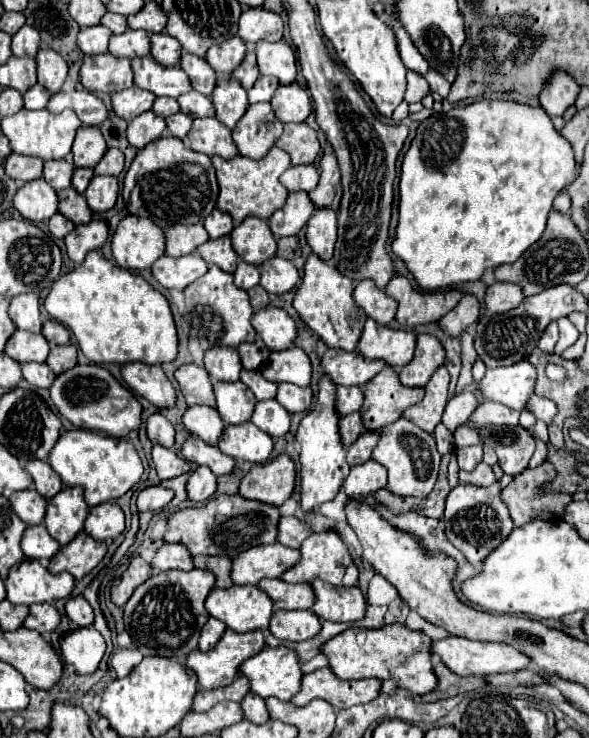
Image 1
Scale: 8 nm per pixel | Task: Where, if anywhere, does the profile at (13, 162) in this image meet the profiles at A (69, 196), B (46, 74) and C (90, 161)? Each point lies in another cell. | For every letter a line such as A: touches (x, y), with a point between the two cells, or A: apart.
A: apart
B: apart
C: apart

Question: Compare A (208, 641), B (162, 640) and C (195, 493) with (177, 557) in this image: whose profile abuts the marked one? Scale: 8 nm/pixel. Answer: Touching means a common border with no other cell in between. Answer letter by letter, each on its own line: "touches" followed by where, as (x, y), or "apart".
A: apart
B: touches (174, 569)
C: apart

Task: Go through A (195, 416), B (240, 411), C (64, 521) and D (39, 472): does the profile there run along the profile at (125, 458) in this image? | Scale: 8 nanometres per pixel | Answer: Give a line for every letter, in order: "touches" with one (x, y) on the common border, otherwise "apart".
A: apart
B: apart
C: touches (82, 492)
D: touches (56, 472)

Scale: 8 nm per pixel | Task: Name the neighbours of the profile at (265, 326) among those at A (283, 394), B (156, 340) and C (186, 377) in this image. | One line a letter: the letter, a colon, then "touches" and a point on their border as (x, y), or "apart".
A: apart
B: apart
C: apart

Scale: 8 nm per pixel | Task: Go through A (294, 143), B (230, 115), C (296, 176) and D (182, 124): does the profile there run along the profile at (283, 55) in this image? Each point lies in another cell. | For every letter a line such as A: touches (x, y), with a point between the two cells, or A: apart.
A: apart
B: apart
C: apart
D: apart

